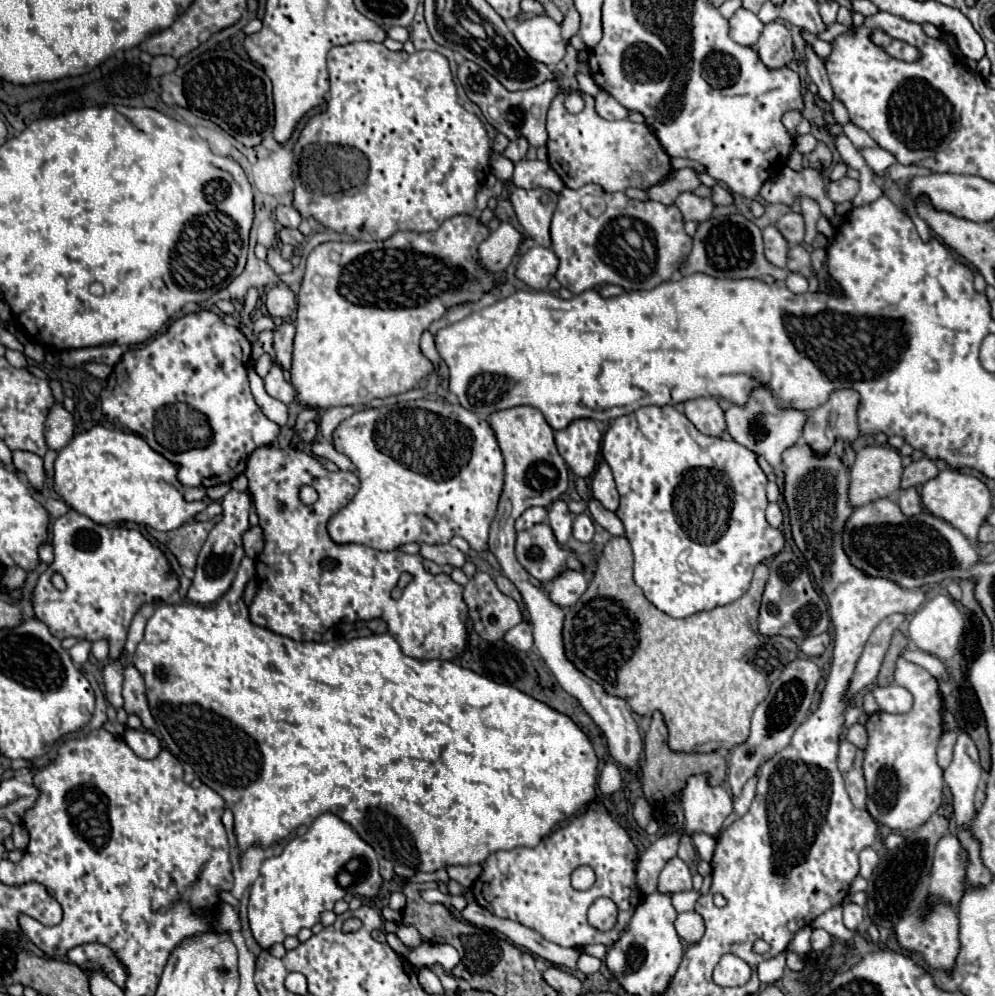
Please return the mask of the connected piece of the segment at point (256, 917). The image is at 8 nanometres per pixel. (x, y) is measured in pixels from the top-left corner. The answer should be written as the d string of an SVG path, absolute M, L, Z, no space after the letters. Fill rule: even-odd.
M332 813L320 815L302 837L294 837L278 857L270 857L262 863L260 877L250 889L248 919L256 943L268 951L272 945L282 943L288 935L298 935L304 927L314 927L324 911L330 911L336 901L344 899L350 891L352 895L372 897L378 893L382 877L378 873L378 857L374 849L364 843L358 833ZM350 859L362 859L366 863L366 877L342 889L336 881L340 869Z

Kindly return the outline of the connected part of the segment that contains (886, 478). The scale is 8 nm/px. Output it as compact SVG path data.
M888 445L864 447L856 453L850 469L848 499L852 507L862 507L876 499L890 497L900 489L902 461L900 453Z

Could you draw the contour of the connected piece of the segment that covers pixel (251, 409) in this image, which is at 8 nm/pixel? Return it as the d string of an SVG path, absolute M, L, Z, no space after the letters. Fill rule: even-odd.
M198 311L192 315L186 315L182 319L176 319L164 333L150 339L146 345L138 349L126 349L122 359L114 365L108 385L102 391L102 413L106 419L114 425L128 427L132 433L138 433L146 439L146 443L162 453L172 463L180 465L178 479L186 487L214 487L220 483L230 483L234 477L244 473L246 461L250 453L256 447L270 445L278 433L280 427L266 419L266 415L256 405L250 385L248 385L248 371L246 361L250 361L250 341L242 335L240 329L226 325L216 313L212 311ZM186 403L188 407L202 413L210 427L210 437L204 439L204 443L198 445L178 445L178 447L164 447L154 439L154 415L164 405L176 405Z

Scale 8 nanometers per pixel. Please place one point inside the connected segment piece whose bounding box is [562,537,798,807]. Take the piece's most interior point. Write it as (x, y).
(706, 673)

